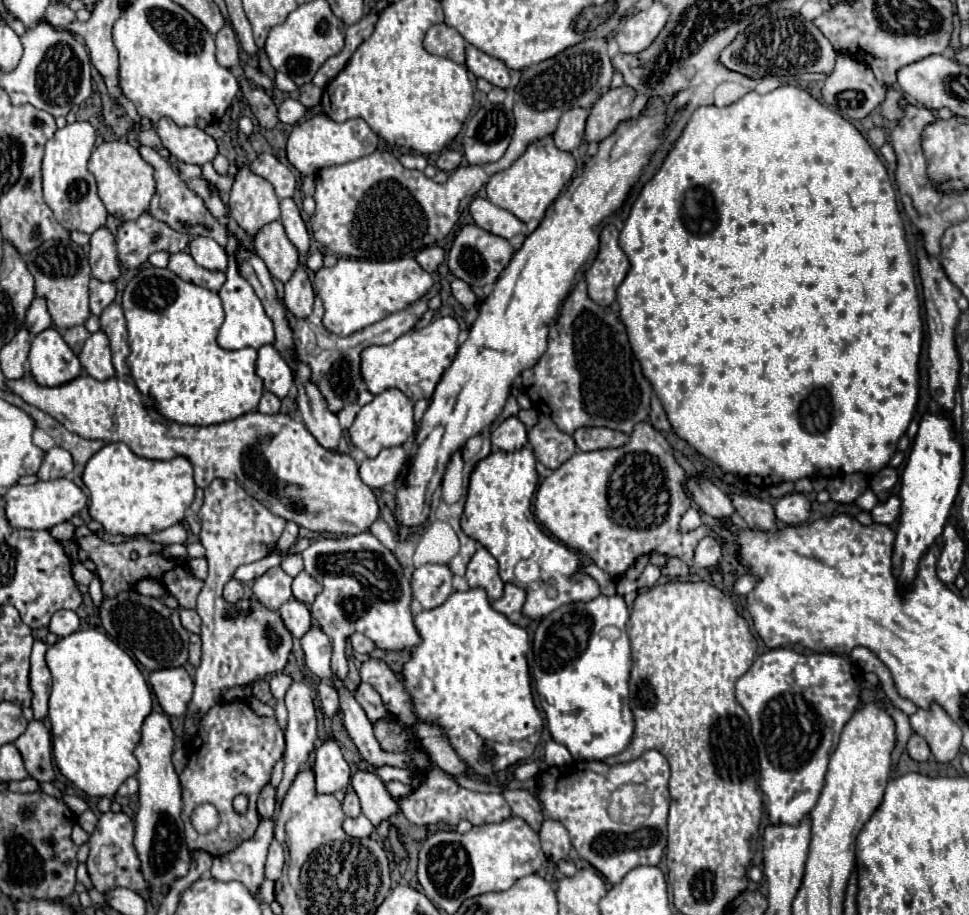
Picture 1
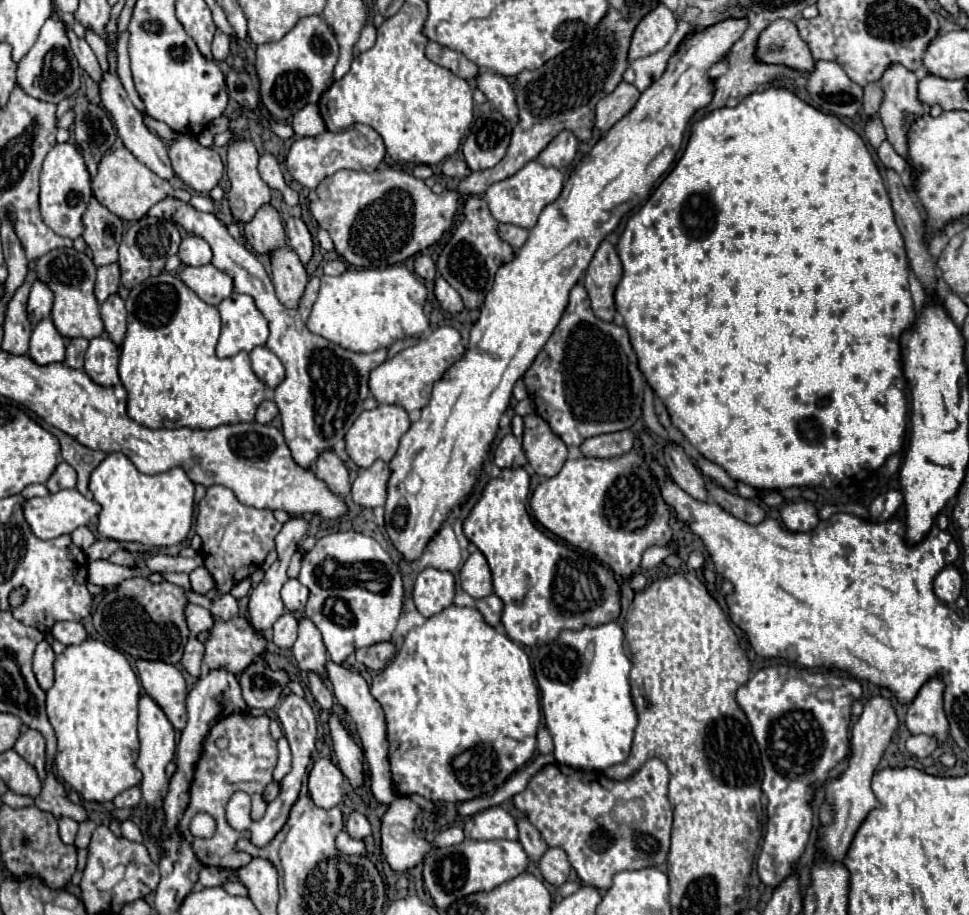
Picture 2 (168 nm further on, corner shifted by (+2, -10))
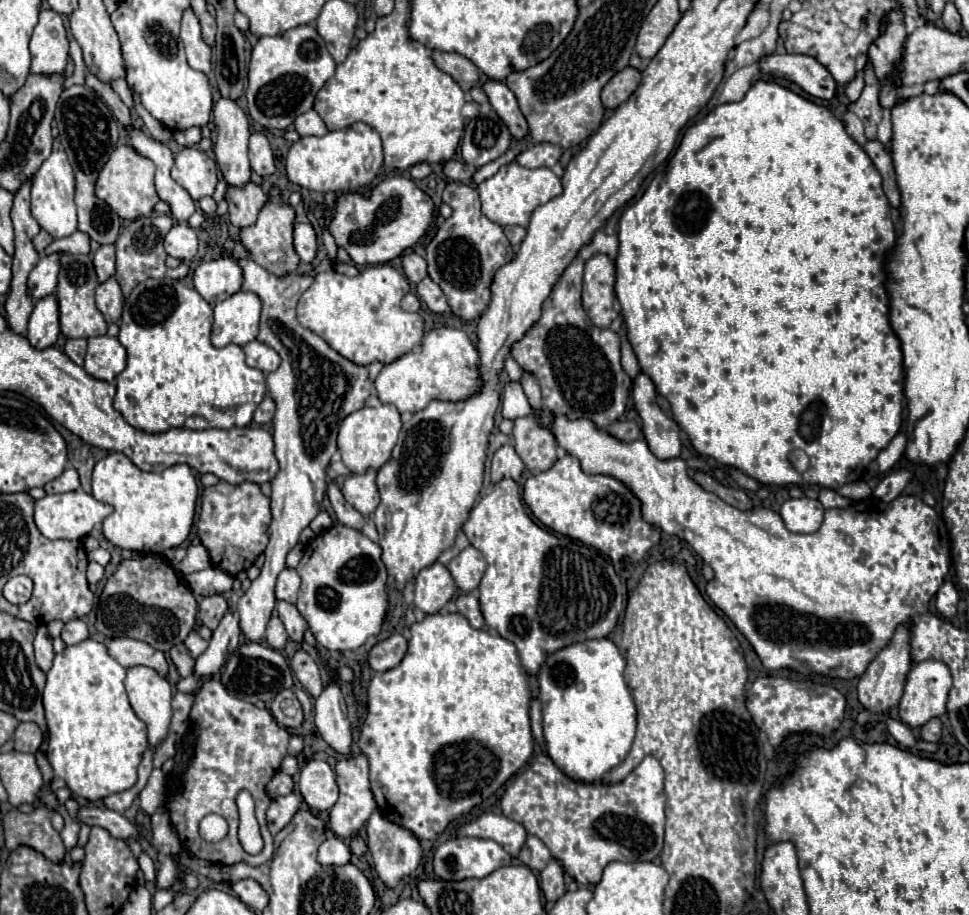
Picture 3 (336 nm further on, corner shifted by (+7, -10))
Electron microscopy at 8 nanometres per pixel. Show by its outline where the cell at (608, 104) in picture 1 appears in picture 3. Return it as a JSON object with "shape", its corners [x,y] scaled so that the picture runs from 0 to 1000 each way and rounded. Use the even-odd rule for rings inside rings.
{"shape":[[[644,74],[640,81],[636,81],[621,98],[621,116],[625,120],[638,118],[642,111],[646,111],[652,101],[660,92],[660,79],[654,74]]]}

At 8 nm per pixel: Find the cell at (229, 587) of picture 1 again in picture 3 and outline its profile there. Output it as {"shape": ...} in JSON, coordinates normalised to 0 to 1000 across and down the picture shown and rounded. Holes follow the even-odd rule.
{"shape":[[[227,649],[211,651],[204,662],[204,678],[211,684],[215,684],[217,689],[223,689],[223,684],[227,682],[227,678],[231,675],[233,669],[235,669],[235,660],[233,660],[231,651],[227,651]]]}

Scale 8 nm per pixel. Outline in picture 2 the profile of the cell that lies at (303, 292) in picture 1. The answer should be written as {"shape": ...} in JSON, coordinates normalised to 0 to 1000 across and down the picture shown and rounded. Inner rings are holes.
{"shape":[[[292,269],[278,275],[278,282],[286,326],[298,337],[307,334],[317,313],[317,297],[311,284],[307,282],[307,275],[298,269]]]}

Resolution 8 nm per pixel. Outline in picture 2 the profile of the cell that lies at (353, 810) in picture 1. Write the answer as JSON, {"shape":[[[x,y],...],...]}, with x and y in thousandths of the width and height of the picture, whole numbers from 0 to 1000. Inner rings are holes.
{"shape":[[[362,887],[360,894],[358,894],[358,901],[356,901],[356,907],[358,907],[358,911],[362,916],[377,918],[383,911],[383,901],[381,901],[381,896],[375,890]]]}

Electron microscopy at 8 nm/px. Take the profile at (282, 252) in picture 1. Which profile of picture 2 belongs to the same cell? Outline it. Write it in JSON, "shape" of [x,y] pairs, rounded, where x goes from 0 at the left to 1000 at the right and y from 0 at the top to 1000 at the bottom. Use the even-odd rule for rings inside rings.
{"shape":[[[273,223],[265,230],[265,234],[251,247],[251,256],[261,269],[263,275],[278,278],[284,271],[294,269],[294,251],[288,232],[280,225]]]}

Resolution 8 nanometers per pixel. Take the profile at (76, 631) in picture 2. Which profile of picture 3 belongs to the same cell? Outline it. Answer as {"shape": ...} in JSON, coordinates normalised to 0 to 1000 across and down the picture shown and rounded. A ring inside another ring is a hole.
{"shape":[[[74,678],[74,680],[68,680],[66,686],[64,686],[64,699],[68,704],[80,704],[85,699],[91,697],[91,686],[85,678]]]}

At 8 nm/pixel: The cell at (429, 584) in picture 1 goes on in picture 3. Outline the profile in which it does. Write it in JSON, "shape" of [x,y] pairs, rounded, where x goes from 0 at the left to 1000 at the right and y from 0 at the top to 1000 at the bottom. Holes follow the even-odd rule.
{"shape":[[[448,614],[446,619],[433,623],[427,636],[427,662],[438,671],[452,669],[471,647],[466,630],[460,619]]]}

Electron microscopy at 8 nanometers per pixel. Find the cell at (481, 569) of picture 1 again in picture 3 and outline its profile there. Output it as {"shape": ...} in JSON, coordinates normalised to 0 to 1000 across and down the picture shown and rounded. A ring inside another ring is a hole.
{"shape":[[[483,597],[462,616],[462,623],[464,623],[471,640],[479,647],[485,647],[485,645],[493,643],[493,638],[499,630],[499,623],[502,623],[502,614],[489,597]]]}

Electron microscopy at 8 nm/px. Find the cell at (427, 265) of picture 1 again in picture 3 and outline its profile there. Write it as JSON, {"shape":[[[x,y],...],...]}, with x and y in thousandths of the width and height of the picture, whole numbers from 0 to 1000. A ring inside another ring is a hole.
{"shape":[[[429,275],[417,278],[417,282],[415,282],[415,293],[417,293],[419,304],[421,304],[423,308],[427,308],[427,310],[436,308],[436,306],[442,302],[442,297],[440,297],[440,284],[438,284],[436,280],[431,280]]]}

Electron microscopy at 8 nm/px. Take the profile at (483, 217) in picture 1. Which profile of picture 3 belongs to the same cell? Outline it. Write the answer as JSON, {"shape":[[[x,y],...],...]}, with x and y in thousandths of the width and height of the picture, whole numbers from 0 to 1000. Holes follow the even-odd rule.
{"shape":[[[520,247],[520,256],[522,256],[522,260],[526,262],[528,271],[533,273],[533,271],[537,269],[541,256],[543,256],[543,249],[539,249],[539,247]]]}

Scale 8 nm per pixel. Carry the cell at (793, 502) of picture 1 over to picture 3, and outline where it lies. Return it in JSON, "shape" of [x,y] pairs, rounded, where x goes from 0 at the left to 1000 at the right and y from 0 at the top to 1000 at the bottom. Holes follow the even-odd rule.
{"shape":[[[815,544],[807,551],[805,564],[815,581],[842,581],[850,566],[850,555],[844,546],[836,544]]]}

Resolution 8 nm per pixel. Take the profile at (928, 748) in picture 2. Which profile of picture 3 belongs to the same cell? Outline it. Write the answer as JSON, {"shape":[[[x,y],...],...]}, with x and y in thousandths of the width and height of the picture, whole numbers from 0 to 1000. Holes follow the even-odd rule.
{"shape":[[[962,785],[949,796],[949,807],[956,811],[968,811],[970,802],[972,802],[972,789],[968,785]]]}

